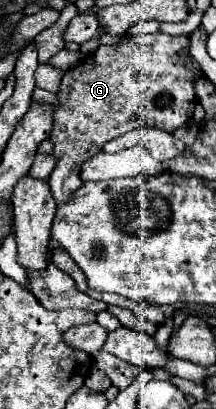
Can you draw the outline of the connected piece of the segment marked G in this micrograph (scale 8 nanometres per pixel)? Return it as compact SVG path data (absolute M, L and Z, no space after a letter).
M155 32L149 36L131 36L129 42L99 46L95 54L87 56L79 66L63 74L57 92L59 104L53 106L53 130L49 134L49 140L55 144L53 154L57 158L57 166L49 178L49 186L57 204L67 202L73 190L81 186L79 178L81 164L87 162L91 156L99 154L103 150L101 146L107 144L109 140L135 128L161 128L173 132L175 128L191 120L195 108L195 90L193 90L195 74L193 70L187 70L187 66L179 60L179 52L187 46L189 46L187 36L169 36L163 32Z

